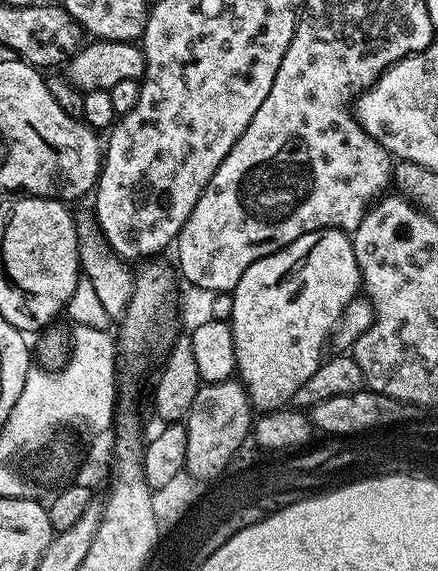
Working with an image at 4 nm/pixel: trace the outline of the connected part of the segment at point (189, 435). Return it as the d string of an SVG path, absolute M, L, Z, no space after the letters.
M230 378L223 382L200 385L184 426L186 428L184 472L204 484L210 483L210 480L219 477L226 470L246 436L248 439L253 426L253 408L242 383Z

